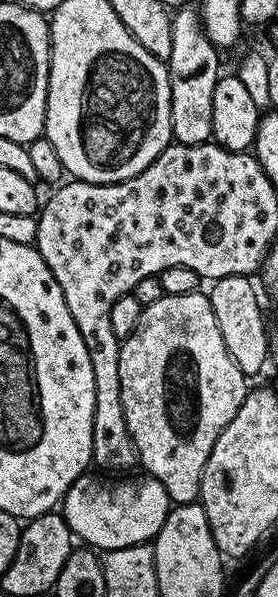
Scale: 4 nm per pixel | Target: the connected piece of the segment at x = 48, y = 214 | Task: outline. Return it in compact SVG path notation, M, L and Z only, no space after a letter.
M171 142L143 172L132 178L121 180L118 184L90 184L86 180L71 179L61 186L55 187L51 191L54 193L47 200L45 197L44 203L37 213L38 238L36 247L39 254L44 258L48 270L52 270L56 282L60 282L60 290L64 290L64 302L68 302L68 310L76 322L76 330L80 330L80 338L84 338L84 346L88 346L88 358L92 358L92 374L96 382L96 406L94 407L94 421L92 422L92 460L95 465L99 464L103 468L99 468L103 473L126 474L131 471L129 468L135 467L136 464L134 443L128 434L128 426L124 422L124 406L120 402L120 338L112 330L112 318L110 317L112 306L116 306L118 297L131 295L136 282L140 282L140 278L158 276L169 268L187 268L194 271L194 216L198 216L198 212L206 212L206 224L218 224L218 212L222 212L222 220L226 220L226 224L230 224L230 212L226 212L226 208L230 208L230 204L234 204L234 192L226 192L226 188L230 188L230 180L238 180L238 176L242 176L242 180L246 180L246 172L254 172L254 176L258 176L258 169L260 169L258 157L249 151L229 152L226 148L221 148L213 142L205 144Z

